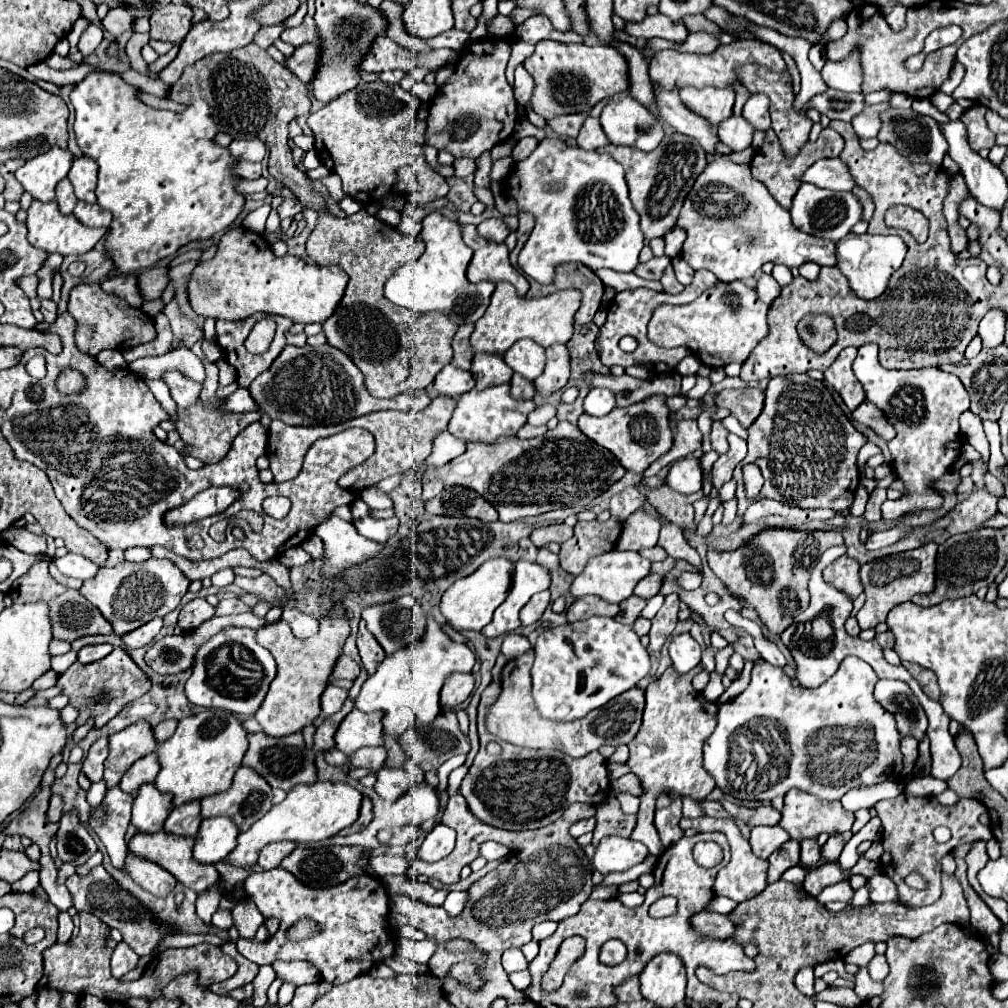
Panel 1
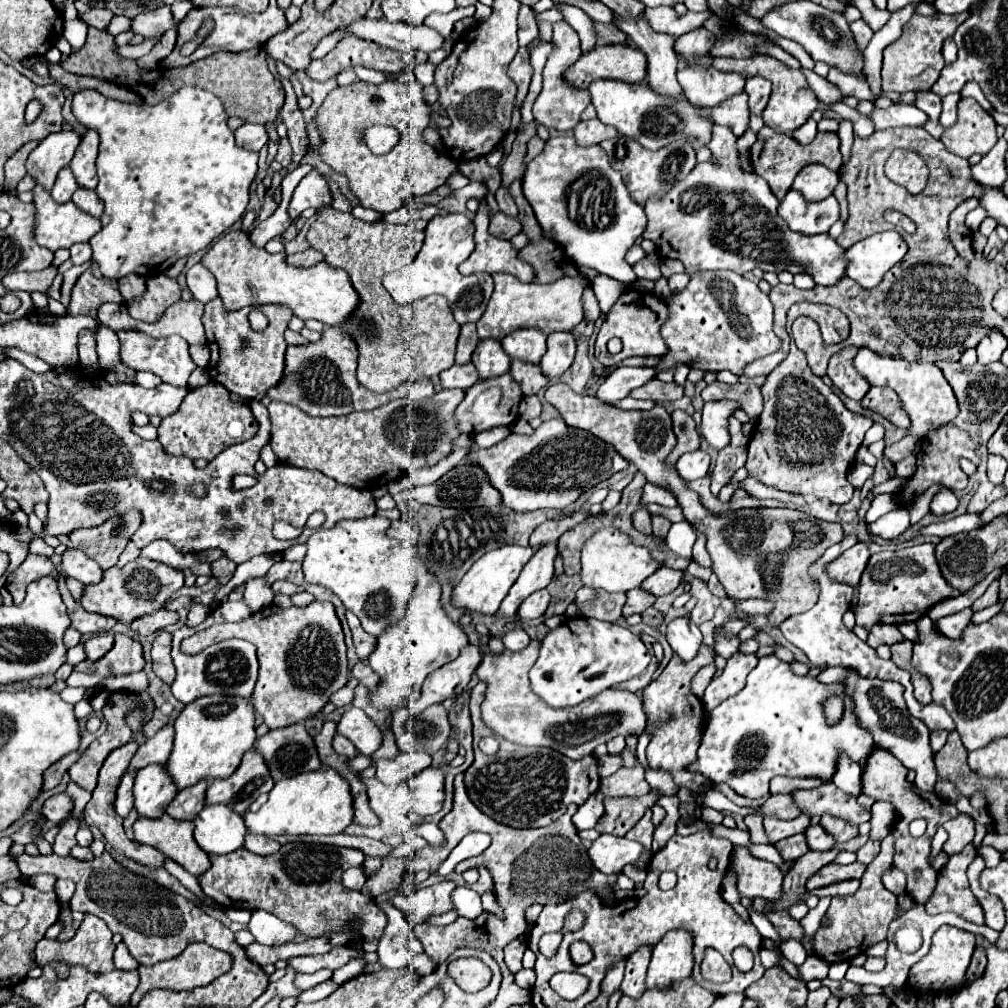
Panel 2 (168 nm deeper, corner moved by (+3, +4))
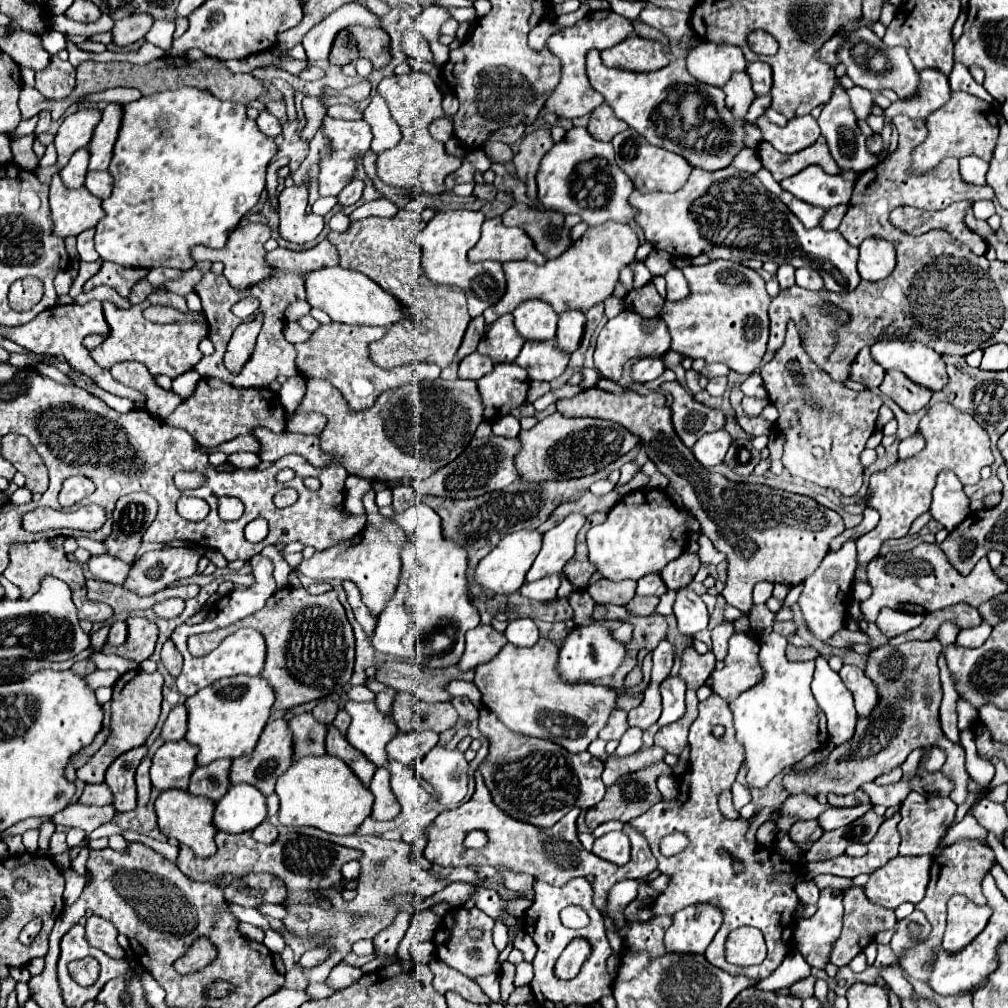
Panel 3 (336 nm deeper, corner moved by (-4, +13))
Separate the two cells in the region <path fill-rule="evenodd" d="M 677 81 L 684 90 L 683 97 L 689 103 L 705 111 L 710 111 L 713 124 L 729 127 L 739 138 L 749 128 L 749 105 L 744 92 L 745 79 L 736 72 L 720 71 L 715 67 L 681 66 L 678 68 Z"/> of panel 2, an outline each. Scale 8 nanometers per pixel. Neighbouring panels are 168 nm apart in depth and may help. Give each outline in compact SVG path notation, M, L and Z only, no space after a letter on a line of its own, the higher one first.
M681 66L678 68L677 81L684 90L683 97L705 111L744 92L745 86L742 74L720 71L713 66Z
M745 92L725 99L724 102L716 104L714 109L710 110L713 124L720 124L723 127L729 127L734 135L739 138L749 128L749 105Z

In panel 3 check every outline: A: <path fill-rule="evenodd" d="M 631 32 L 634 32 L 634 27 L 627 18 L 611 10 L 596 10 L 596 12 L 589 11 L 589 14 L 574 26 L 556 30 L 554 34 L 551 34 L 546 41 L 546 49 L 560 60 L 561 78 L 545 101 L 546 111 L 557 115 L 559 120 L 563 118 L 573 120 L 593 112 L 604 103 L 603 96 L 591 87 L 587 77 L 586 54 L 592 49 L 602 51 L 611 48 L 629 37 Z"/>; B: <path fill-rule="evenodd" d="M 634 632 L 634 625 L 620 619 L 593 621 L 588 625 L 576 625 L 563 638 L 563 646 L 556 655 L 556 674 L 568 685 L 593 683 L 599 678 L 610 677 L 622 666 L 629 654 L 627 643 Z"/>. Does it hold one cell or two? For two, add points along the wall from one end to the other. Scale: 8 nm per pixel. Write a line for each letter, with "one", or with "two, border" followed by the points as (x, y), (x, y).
A: one
B: two, border (604, 622), (603, 624), (616, 639), (627, 642)

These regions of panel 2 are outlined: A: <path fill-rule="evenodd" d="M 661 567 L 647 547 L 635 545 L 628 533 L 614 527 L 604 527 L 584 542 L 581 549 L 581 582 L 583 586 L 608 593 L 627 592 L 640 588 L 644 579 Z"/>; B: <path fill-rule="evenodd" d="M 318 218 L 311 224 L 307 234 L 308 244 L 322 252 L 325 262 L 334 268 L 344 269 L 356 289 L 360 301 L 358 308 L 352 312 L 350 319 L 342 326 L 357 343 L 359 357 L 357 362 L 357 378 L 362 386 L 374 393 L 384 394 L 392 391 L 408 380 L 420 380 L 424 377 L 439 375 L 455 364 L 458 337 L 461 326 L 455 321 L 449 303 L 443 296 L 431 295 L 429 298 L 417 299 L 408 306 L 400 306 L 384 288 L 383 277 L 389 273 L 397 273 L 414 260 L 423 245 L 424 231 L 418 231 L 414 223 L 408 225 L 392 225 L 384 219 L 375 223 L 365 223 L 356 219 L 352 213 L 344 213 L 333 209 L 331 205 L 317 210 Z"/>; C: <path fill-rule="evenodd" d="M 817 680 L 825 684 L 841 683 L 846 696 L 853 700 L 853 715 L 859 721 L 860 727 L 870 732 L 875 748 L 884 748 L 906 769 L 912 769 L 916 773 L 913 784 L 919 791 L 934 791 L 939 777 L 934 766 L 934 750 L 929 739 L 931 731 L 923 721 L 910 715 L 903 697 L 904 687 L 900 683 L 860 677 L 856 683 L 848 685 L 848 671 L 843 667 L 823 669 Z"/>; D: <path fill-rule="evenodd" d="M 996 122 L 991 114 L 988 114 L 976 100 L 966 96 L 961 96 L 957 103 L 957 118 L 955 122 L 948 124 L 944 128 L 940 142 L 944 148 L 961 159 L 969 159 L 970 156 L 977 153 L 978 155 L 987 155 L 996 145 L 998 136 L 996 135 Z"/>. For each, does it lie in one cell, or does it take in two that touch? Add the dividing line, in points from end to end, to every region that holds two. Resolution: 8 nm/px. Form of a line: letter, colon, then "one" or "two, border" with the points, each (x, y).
A: one
B: one
C: one
D: one

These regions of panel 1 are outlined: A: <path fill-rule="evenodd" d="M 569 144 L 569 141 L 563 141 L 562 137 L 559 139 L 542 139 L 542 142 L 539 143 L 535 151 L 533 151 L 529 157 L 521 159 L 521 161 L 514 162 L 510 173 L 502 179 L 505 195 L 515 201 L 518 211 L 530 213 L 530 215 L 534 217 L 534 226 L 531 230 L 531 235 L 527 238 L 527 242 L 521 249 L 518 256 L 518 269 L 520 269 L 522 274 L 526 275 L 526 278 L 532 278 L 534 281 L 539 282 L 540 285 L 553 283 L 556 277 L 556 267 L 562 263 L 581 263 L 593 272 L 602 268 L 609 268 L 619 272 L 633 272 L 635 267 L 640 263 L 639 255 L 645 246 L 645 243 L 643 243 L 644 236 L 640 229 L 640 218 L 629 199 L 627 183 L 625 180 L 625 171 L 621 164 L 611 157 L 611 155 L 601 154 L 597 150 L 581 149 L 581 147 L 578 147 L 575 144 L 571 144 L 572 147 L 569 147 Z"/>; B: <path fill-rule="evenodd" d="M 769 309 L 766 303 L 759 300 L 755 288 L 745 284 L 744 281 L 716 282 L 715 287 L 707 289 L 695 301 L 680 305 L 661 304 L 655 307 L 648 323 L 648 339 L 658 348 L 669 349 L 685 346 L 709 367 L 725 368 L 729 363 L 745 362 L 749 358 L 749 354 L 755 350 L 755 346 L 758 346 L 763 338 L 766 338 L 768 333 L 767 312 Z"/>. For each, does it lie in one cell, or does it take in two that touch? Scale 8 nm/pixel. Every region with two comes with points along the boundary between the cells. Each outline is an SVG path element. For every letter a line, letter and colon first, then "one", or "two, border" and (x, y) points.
A: one
B: one

